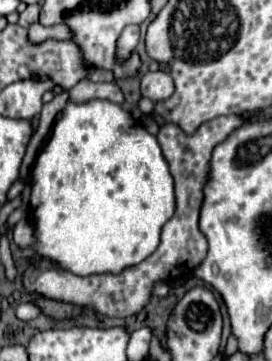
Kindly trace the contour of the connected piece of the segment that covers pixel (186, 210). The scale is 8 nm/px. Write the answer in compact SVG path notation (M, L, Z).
M218 116L214 120L204 122L194 134L184 134L180 126L166 122L160 126L156 138L162 144L162 154L170 166L170 174L174 178L176 192L176 212L162 228L160 246L140 264L124 268L120 274L92 274L92 276L76 276L64 270L60 264L36 256L36 262L26 266L22 274L22 284L28 294L38 294L50 300L70 302L82 308L92 308L98 314L110 318L128 318L138 314L152 296L152 288L156 282L172 282L180 276L194 272L194 268L206 258L206 238L198 228L198 214L202 206L202 186L206 182L206 174L210 168L210 154L216 144L224 142L226 136L240 126L238 116Z

